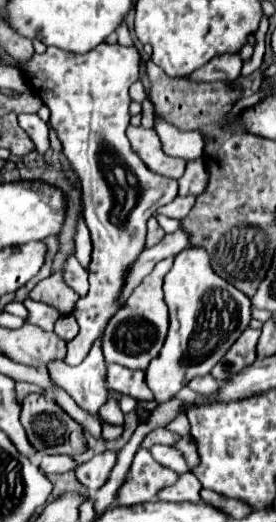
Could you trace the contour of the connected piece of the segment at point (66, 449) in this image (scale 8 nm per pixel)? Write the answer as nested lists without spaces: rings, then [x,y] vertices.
[[[29,394],[21,408],[21,424],[27,432],[27,440],[39,454],[79,454],[87,450],[87,442],[83,438],[83,428],[73,418],[69,418],[55,402],[49,402],[43,394]]]

